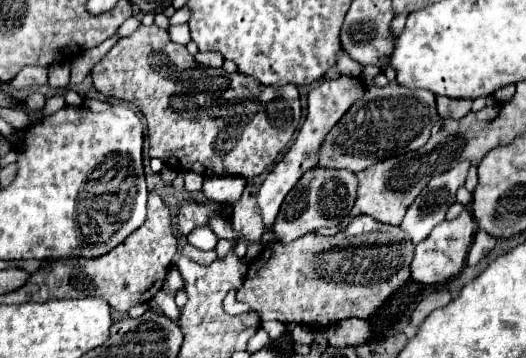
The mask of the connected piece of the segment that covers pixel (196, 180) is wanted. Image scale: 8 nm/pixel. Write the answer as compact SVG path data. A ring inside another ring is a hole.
M182 171L180 175L184 177L184 187L186 187L186 191L198 191L198 189L202 189L202 181L204 181L202 175L192 173L192 171Z

